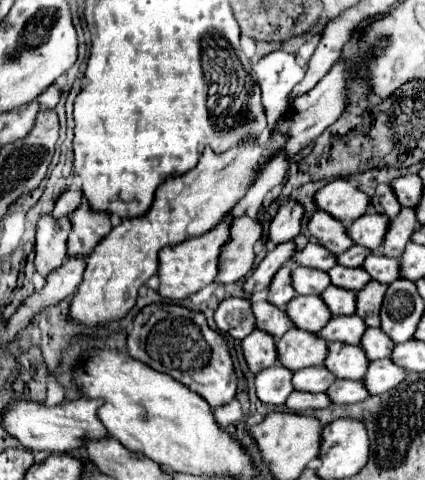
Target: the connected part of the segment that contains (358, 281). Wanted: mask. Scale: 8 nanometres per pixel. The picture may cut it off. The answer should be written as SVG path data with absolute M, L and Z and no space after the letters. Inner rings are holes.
M334 266L328 270L328 276L330 276L330 282L332 286L338 286L338 288L346 288L346 290L362 290L368 282L370 282L370 276L364 268L346 268L346 266Z

